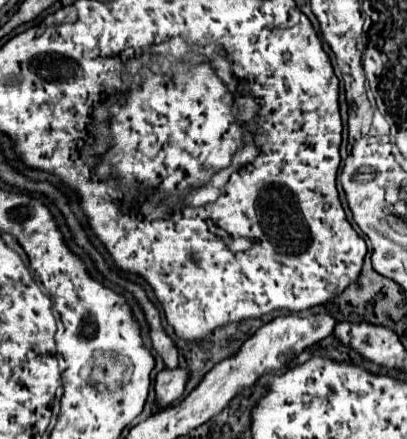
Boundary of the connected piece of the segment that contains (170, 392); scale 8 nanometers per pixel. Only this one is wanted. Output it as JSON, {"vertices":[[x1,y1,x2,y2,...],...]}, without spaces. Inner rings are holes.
{"vertices":[[186,367,162,369,162,371,156,375,156,383,154,383,158,405,166,407,166,405,170,405,172,401,176,401,176,399,184,393,184,387,186,387,188,377,190,377,190,371,188,371]]}

